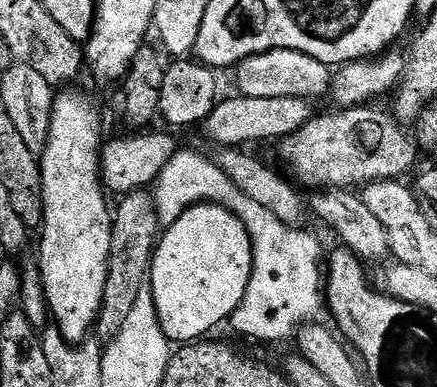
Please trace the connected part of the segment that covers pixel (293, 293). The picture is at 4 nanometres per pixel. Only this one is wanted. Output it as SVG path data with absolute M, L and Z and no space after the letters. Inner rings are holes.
M179 149L170 160L170 164L162 168L159 178L156 179L154 197L160 225L164 228L172 226L174 220L181 218L190 207L198 206L205 200L218 200L219 205L225 206L232 214L238 216L238 220L244 222L244 227L252 240L252 274L238 311L242 335L262 342L278 342L290 335L293 337L301 326L317 319L314 317L324 306L324 272L322 269L324 255L322 256L322 246L319 240L310 231L304 230L305 228L293 228L286 225L282 219L274 216L270 208L258 204L258 200L254 200L246 191L240 190L238 184L223 171L219 161L212 159L211 162L206 155L199 154L196 150Z

